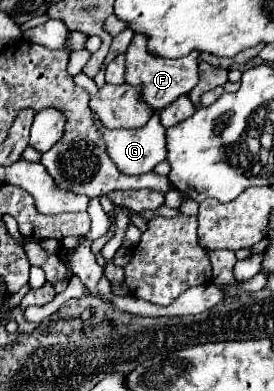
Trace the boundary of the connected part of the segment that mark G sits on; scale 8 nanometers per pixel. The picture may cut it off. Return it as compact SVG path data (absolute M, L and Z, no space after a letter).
M92 112L92 115L96 128L102 132L102 138L106 142L108 156L112 158L112 162L118 166L120 172L124 172L124 174L146 174L146 172L152 172L152 168L158 162L166 160L166 140L164 140L166 128L160 124L158 114L154 114L146 126L136 128L136 130L110 130L110 128L102 126L95 112Z

